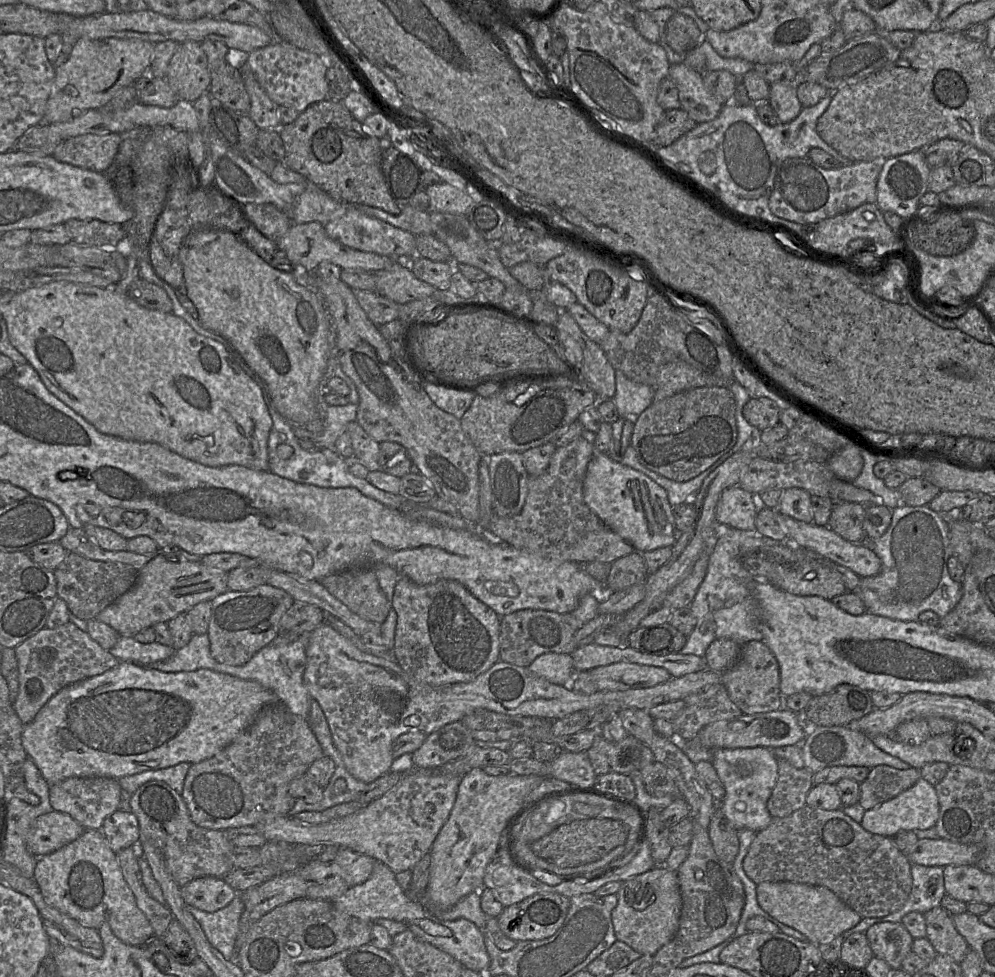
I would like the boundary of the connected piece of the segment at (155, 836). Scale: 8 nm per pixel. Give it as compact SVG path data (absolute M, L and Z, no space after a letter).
M153 780L140 786L131 796L130 810L139 823L140 836L138 843L151 842L161 850L168 872L180 886L204 876L223 878L223 876L235 869L231 861L231 850L235 846L229 841L226 831L207 829L196 825L189 815L181 794L165 782Z

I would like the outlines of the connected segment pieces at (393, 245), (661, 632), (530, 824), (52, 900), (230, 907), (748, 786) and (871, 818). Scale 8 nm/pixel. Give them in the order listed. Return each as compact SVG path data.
M347 211L342 217L325 224L324 229L332 240L355 250L371 252L395 260L411 260L417 256L415 235L360 211Z
M669 623L654 627L639 627L626 639L624 646L644 654L663 656L677 654L687 642L687 637Z
M574 794L548 800L527 814L515 829L514 850L529 870L542 870L561 877L587 874L620 862L642 836L643 828L643 815L636 806L593 794Z
M85 829L83 834L73 842L37 858L34 879L48 905L88 928L98 930L106 922L113 934L130 946L143 946L153 937L153 929L143 912L137 907L135 897L123 877L117 854L110 848L100 830Z
M240 892L227 906L215 912L202 911L189 905L186 908L200 924L209 943L226 959L235 960L240 918L244 911Z
M767 747L717 748L711 751L711 763L725 788L725 796L717 805L730 824L738 831L749 829L756 833L772 821L767 802L777 783L777 757Z
M920 778L913 786L881 805L867 810L859 823L866 831L885 837L892 837L901 830L916 831L936 825L940 805L935 786Z

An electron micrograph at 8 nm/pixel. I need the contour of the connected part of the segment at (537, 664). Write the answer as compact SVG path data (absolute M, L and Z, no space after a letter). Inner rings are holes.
M547 653L538 656L528 669L551 683L569 685L575 676L573 660L570 654Z

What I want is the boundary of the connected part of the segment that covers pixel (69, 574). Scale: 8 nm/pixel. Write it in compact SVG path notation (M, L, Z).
M72 552L67 553L54 575L57 597L66 602L72 614L85 621L95 619L103 609L129 591L137 580L137 570L130 565L91 560Z

